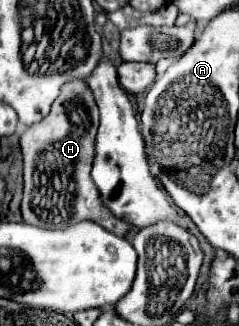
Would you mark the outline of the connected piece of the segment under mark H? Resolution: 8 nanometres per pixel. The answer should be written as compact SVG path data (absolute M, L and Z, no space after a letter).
M75 79L61 87L51 111L19 137L23 153L23 221L35 227L69 227L79 221L95 221L107 231L127 237L131 225L117 219L103 203L91 179L91 151L99 127L99 109L85 81Z

